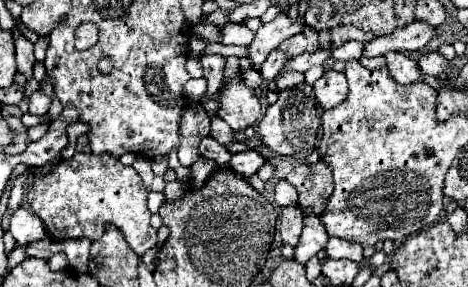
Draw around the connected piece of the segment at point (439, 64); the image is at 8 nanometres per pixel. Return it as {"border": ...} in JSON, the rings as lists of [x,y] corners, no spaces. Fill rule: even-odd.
{"border":[[[426,52],[426,54],[422,54],[418,60],[416,60],[416,64],[418,64],[418,68],[424,72],[424,74],[428,74],[428,76],[440,76],[440,74],[446,74],[446,72],[450,72],[448,70],[448,60],[442,56],[442,54],[438,54],[438,52]]]}

